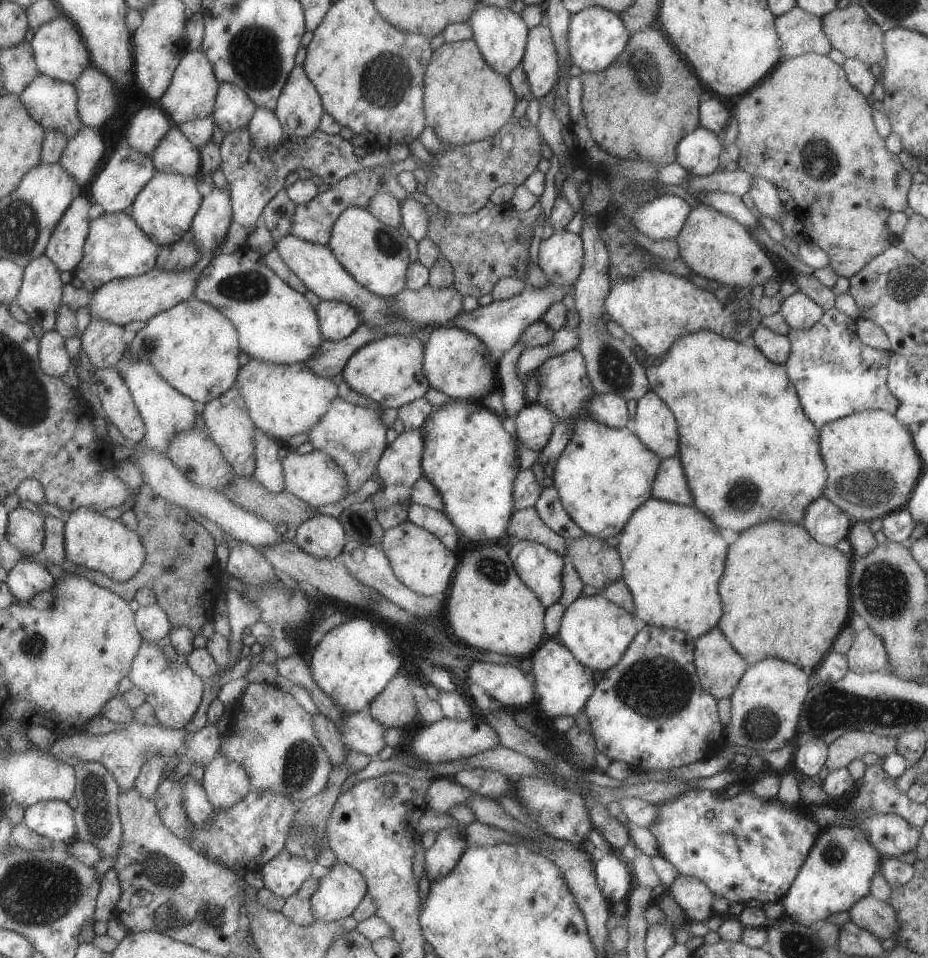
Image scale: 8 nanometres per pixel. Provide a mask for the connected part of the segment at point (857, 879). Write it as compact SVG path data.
M833 824L821 829L795 880L781 898L784 918L801 926L816 927L832 914L849 911L859 898L870 894L870 881L878 870L881 857L867 842L865 834L855 828L857 826Z

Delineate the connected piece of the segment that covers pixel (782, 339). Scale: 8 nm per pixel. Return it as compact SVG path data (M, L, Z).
M762 325L757 326L757 328L753 330L750 343L774 364L784 366L789 357L790 344L787 337L775 334Z

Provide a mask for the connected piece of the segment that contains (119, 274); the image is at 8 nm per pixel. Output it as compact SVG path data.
M130 211L117 213L94 213L88 242L84 247L83 261L77 266L73 276L84 282L89 292L97 292L109 282L152 272L157 269L159 244L155 238L145 234Z

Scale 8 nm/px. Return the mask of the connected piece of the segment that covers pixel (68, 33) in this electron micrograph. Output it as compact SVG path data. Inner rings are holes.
M63 12L55 20L51 20L39 28L32 39L32 48L40 72L62 82L75 85L75 82L80 80L81 74L84 74L85 70L93 65L92 55L81 32Z

